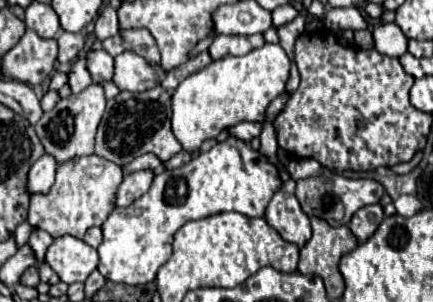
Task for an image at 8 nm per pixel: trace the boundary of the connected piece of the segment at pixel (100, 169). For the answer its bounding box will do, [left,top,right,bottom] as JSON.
[29,155,123,239]

